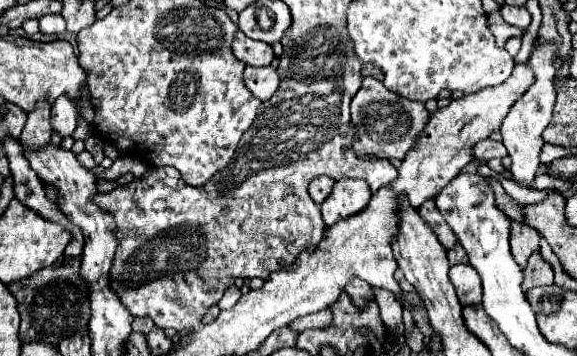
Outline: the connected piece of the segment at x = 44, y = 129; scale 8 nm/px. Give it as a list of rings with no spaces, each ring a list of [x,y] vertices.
[[[46,96],[38,100],[38,106],[28,112],[28,122],[22,130],[20,144],[22,146],[32,146],[40,148],[42,144],[48,144],[52,136],[52,126],[50,126],[50,106],[46,102]]]

